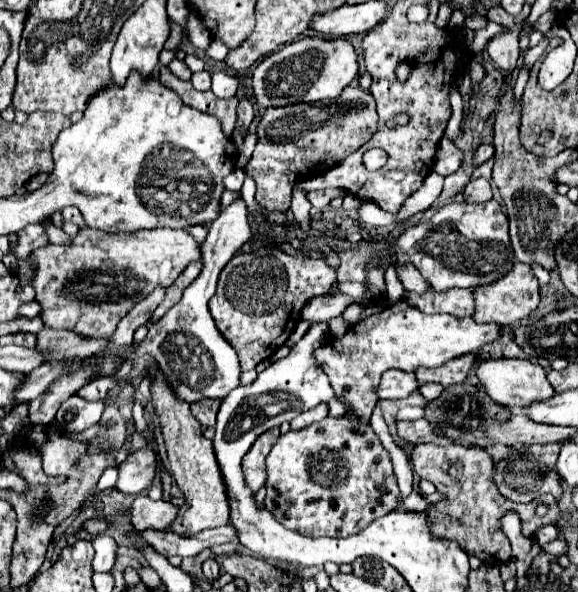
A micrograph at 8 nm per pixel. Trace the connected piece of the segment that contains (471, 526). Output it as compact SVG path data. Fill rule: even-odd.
M416 444L410 452L410 464L418 478L430 480L436 486L436 490L440 494L444 494L444 498L440 502L434 502L434 504L430 504L430 508L424 510L432 534L438 538L456 540L464 548L466 554L476 556L482 564L500 566L500 564L510 562L510 558L512 558L510 542L506 536L502 536L502 530L500 530L500 516L506 510L516 510L520 514L522 534L526 538L534 536L534 532L536 532L534 528L540 528L546 524L556 524L562 518L558 502L556 502L556 498L552 498L552 494L544 494L542 498L532 500L530 504L516 504L516 502L504 498L498 492L496 484L492 482L492 474L496 472L494 458L482 446L454 444L448 450L444 450L442 446L436 446L436 444ZM542 502L550 506L550 512L544 518L536 516L536 512L534 512L536 504L542 504Z

